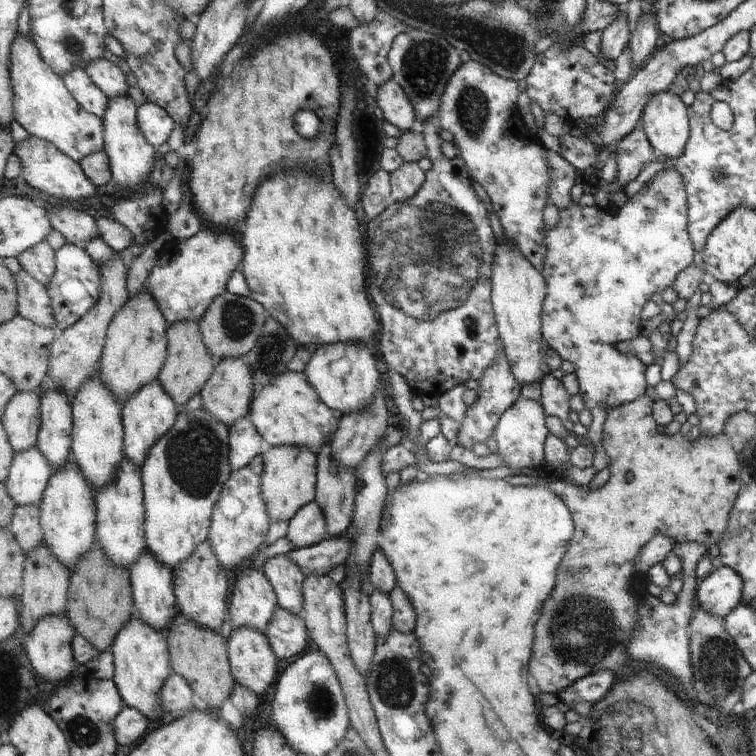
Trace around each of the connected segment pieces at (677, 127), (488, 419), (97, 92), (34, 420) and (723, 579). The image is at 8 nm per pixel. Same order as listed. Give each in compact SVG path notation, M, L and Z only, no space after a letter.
M669 91L657 92L645 102L640 115L645 137L656 154L677 160L689 135L686 107Z
M502 351L497 355L496 362L484 372L477 384L479 388L475 390L475 401L465 408L465 416L463 416L463 422L460 423L461 434L456 436L456 444L461 444L463 448L470 448L470 445L475 442L485 443L489 436L493 437L493 430L501 412L510 408L521 397L521 386L513 378L511 366Z
M74 68L71 72L66 72L62 79L81 108L93 116L105 118L109 108L109 98L93 82L92 77L84 68Z
M17 392L2 420L16 454L36 447L42 426L41 396L36 392Z
M720 566L715 570L713 569L707 577L698 580L695 588L695 606L705 608L705 612L709 612L713 616L727 617L727 614L741 601L741 586L741 578L731 568Z

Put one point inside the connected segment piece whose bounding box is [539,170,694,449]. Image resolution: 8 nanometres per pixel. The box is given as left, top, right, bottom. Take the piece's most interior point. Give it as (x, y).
(600, 268)

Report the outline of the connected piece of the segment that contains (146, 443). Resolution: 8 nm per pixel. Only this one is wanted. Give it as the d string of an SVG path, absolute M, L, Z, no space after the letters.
M159 379L153 380L141 392L137 392L131 400L127 400L122 409L125 455L133 464L137 464L141 468L147 462L149 452L153 450L153 446L177 424L180 409L173 398L165 392L165 388L161 386Z

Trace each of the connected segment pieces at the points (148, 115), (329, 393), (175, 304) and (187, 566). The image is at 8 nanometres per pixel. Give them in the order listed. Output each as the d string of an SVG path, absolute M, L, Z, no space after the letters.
M144 103L137 110L137 124L147 141L157 149L167 143L171 132L175 130L176 121L166 109L154 103Z
M353 342L321 346L313 352L304 373L324 404L339 415L365 412L367 408L373 408L373 402L377 400L377 382L381 374L369 346Z
M205 225L196 236L185 242L172 242L162 252L146 286L160 305L169 327L189 320L200 322L213 302L225 294L231 274L237 271L245 255L244 246L237 242L236 235L236 232L217 232Z
M209 541L204 542L193 556L175 568L173 585L176 588L177 602L180 613L185 614L189 620L201 625L201 628L218 632L219 626L227 614L227 594L229 594L229 580L225 576L225 568L217 560Z

